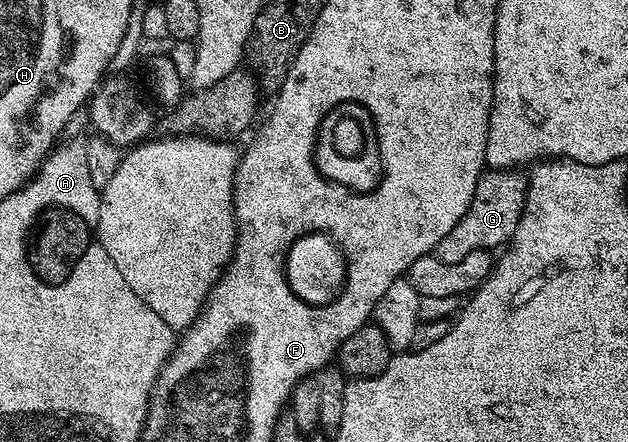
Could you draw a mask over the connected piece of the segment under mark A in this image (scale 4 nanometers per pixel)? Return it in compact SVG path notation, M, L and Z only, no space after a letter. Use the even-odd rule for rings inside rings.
M65 140L42 161L42 167L35 172L34 179L18 191L21 196L26 196L26 225L30 229L33 229L47 208L72 210L72 214L84 218L84 222L91 226L97 225L100 218L102 194L96 182L92 182L92 173L88 171L86 140Z

